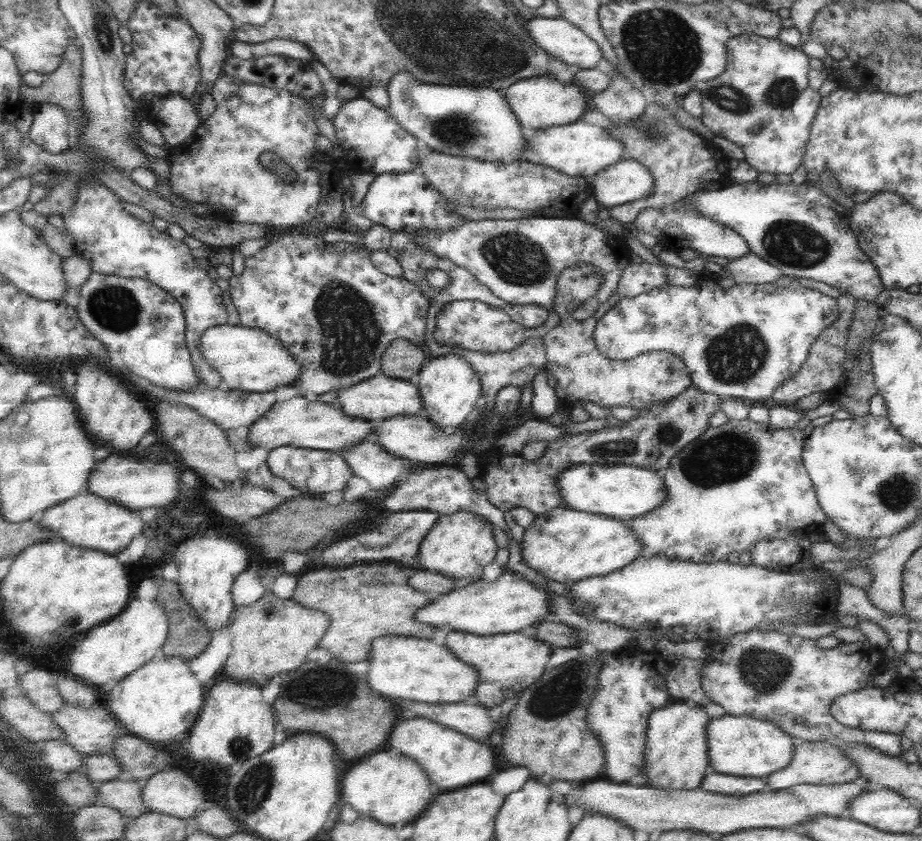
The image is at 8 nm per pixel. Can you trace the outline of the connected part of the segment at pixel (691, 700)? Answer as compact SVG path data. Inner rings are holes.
M679 660L669 664L669 672L665 678L665 688L671 696L671 702L685 702L687 706L707 708L711 700L705 696L701 688L705 660Z

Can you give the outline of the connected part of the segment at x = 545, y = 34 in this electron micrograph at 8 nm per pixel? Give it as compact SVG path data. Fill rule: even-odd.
M537 16L537 18L531 18L531 20L521 20L521 22L525 22L525 24L521 24L523 32L527 32L527 36L535 42L535 46L539 50L543 50L545 56L549 56L549 58L553 58L561 64L567 64L571 68L597 72L597 64L603 58L601 50L583 30L575 28L573 24L569 24L563 18L539 18Z

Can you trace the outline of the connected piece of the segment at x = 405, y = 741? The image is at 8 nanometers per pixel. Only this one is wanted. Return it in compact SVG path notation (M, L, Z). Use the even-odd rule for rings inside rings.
M413 718L405 722L395 722L389 738L389 746L393 752L407 756L413 764L421 764L423 772L429 776L429 782L441 790L459 788L473 782L483 780L493 772L493 750L473 738L465 738L451 728L445 728L433 720Z

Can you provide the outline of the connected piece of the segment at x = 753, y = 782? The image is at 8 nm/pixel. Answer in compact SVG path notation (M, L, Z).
M711 774L701 780L699 790L721 794L721 796L749 796L757 794L765 786L763 778L741 778L741 776L725 776L725 774Z

